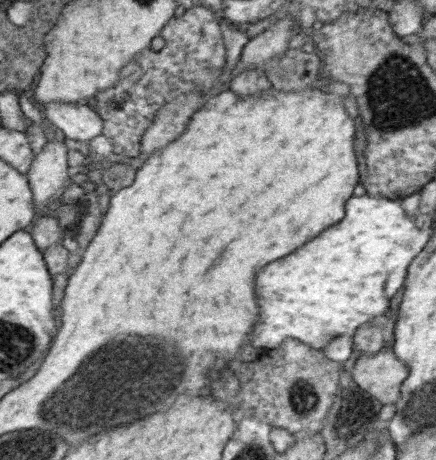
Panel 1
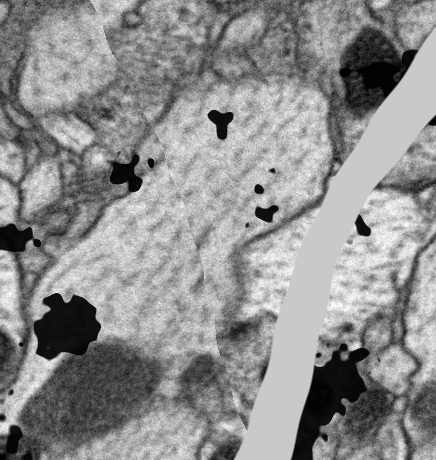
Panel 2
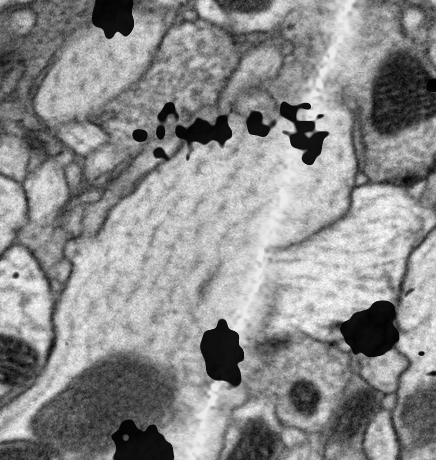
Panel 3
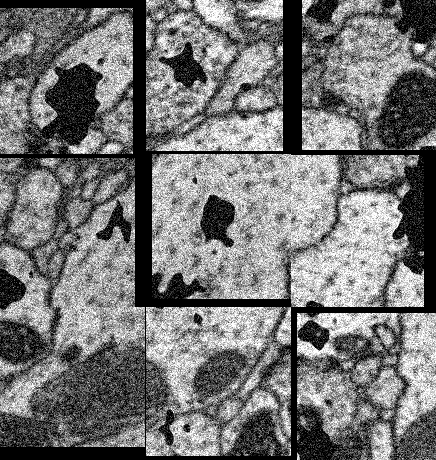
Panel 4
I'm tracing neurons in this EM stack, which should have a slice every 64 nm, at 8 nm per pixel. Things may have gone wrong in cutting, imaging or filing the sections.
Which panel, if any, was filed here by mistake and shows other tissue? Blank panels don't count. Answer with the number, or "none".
none

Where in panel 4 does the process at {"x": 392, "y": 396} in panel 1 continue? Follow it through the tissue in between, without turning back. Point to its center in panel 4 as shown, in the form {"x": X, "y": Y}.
{"x": 385, "y": 391}

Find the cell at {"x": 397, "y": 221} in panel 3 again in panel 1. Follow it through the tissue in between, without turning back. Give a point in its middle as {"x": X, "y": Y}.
{"x": 346, "y": 276}

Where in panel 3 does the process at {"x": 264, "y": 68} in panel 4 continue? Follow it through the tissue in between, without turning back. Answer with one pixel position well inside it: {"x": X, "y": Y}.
{"x": 260, "y": 63}

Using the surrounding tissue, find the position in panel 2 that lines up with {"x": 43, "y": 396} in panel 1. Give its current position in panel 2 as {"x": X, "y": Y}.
{"x": 26, "y": 401}

